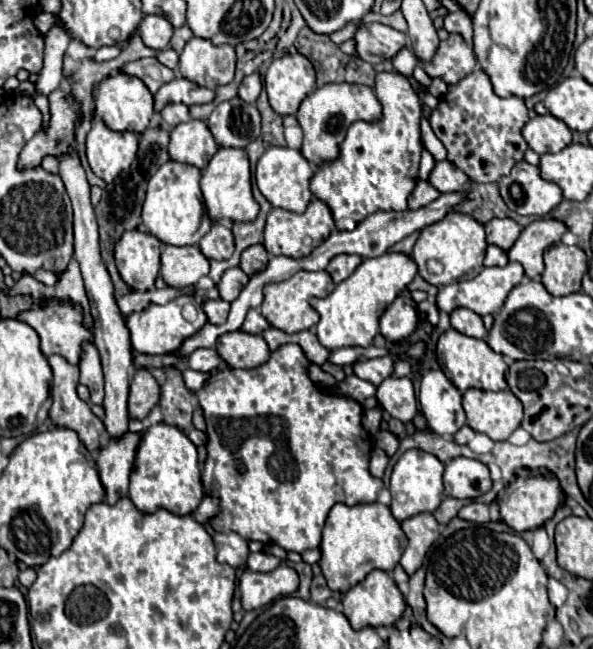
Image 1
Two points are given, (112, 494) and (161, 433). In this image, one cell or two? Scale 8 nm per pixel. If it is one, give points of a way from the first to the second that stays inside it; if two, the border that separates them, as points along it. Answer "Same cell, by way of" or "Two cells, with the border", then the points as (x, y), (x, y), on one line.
Two cells, with the border (129, 497), (130, 476), (132, 475), (133, 469), (136, 469), (136, 454), (143, 433)

